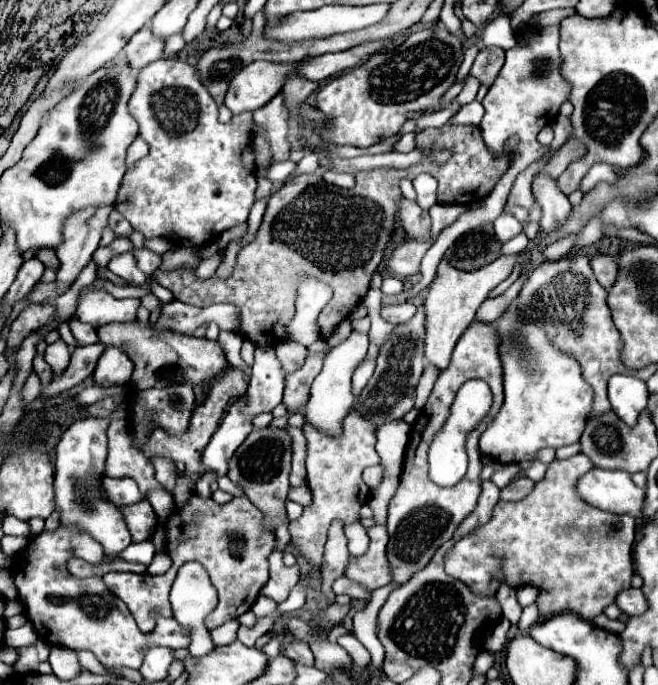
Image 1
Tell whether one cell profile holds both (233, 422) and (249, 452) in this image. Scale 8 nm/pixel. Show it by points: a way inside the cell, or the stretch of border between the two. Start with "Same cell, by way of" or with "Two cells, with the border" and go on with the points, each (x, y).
Two cells, with the border (227, 475), (230, 457), (236, 452), (238, 447), (244, 444), (246, 437), (252, 433), (253, 429)

